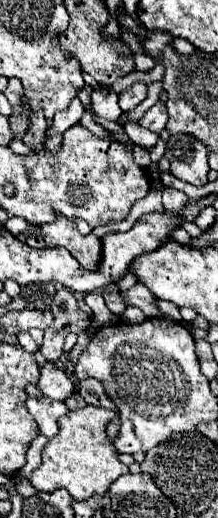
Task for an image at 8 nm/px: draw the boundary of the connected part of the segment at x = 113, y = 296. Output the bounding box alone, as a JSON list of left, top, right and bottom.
[103,291,125,315]

